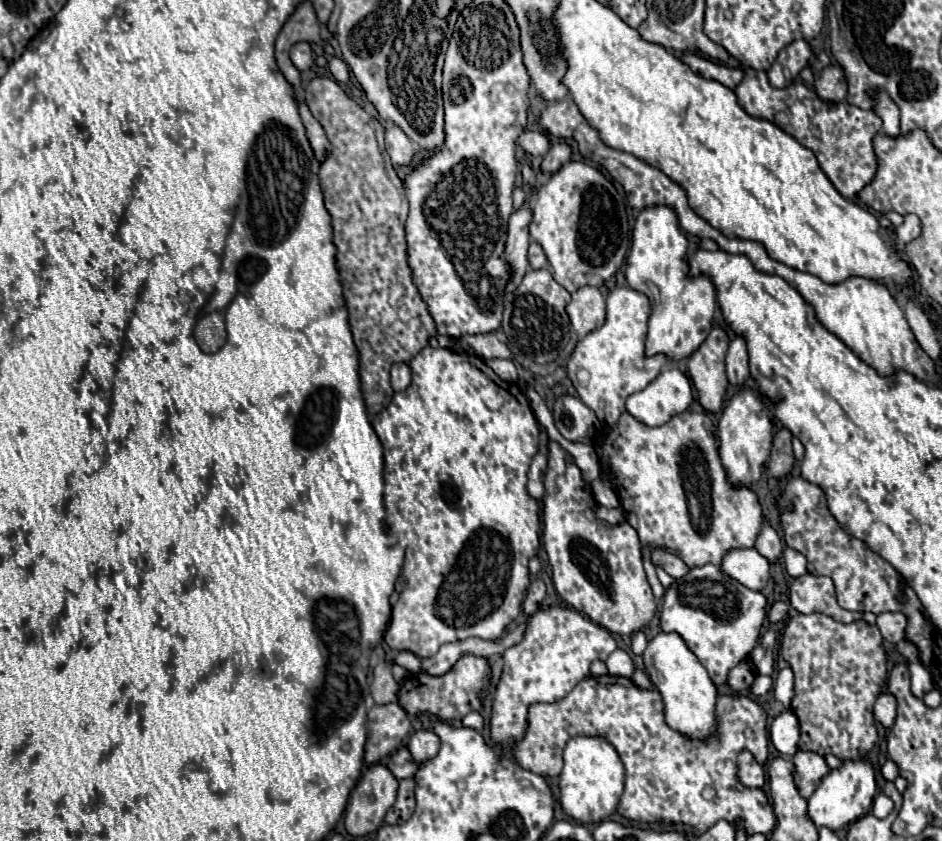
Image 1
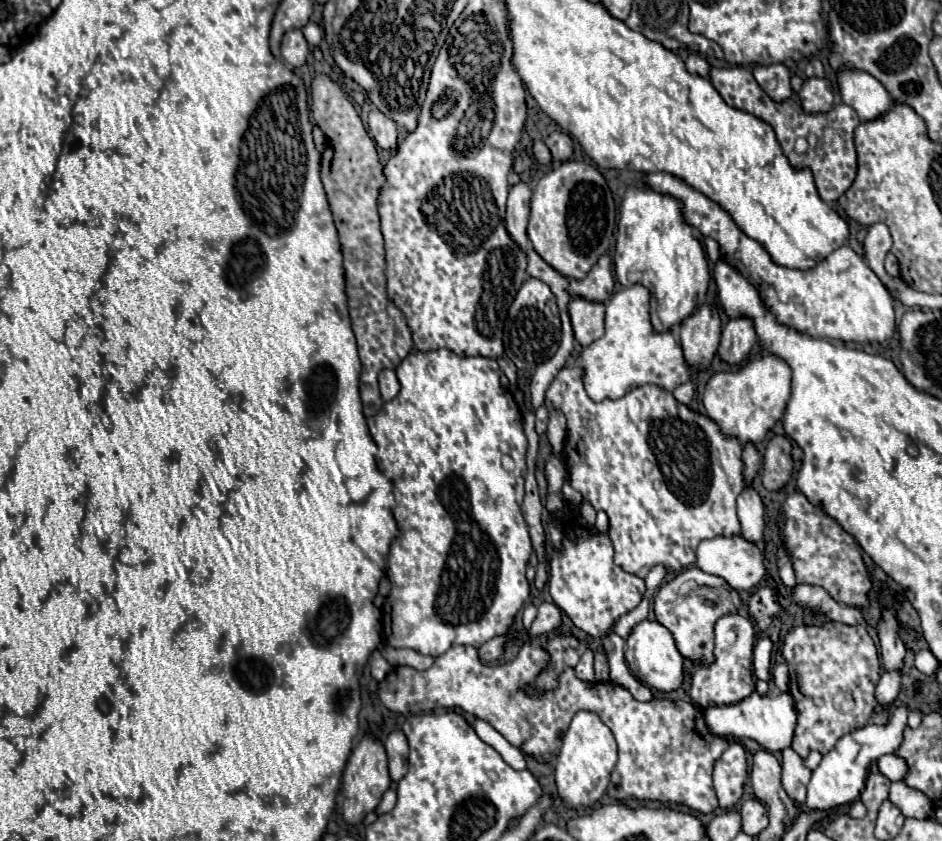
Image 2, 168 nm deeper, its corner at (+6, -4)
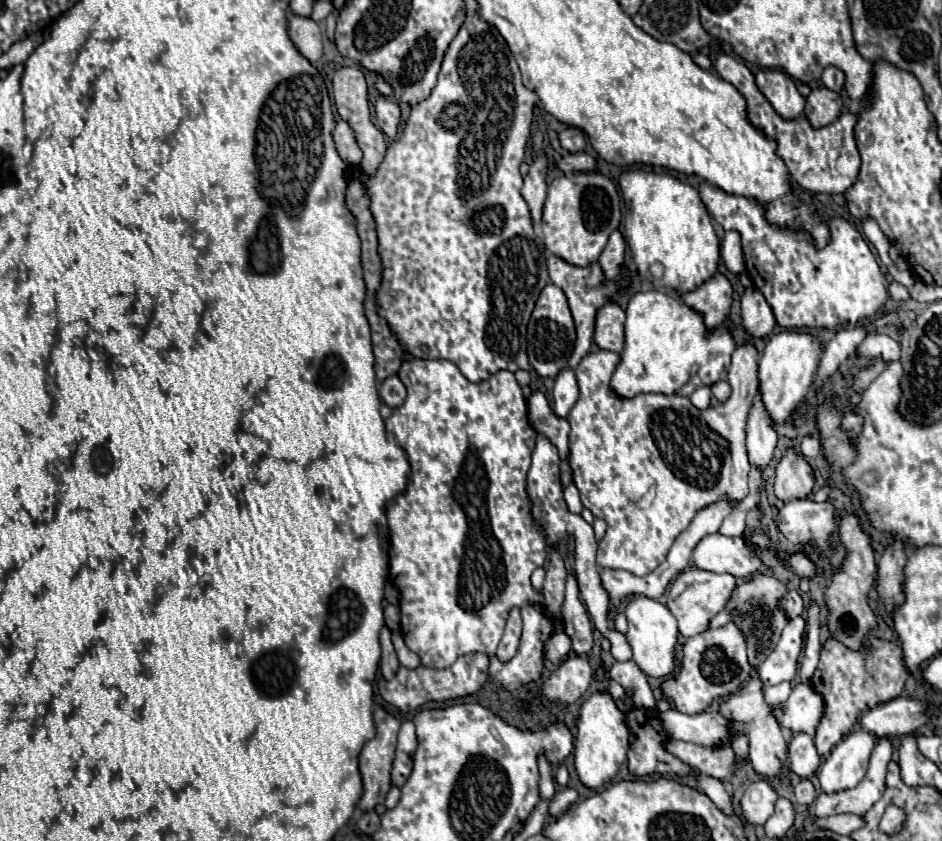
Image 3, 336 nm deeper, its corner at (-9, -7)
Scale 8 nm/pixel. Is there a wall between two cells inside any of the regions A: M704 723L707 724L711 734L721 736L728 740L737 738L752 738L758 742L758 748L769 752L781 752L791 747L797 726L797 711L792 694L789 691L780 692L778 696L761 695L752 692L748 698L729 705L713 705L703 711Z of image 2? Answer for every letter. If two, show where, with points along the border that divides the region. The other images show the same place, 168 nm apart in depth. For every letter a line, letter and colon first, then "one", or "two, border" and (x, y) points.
A: one

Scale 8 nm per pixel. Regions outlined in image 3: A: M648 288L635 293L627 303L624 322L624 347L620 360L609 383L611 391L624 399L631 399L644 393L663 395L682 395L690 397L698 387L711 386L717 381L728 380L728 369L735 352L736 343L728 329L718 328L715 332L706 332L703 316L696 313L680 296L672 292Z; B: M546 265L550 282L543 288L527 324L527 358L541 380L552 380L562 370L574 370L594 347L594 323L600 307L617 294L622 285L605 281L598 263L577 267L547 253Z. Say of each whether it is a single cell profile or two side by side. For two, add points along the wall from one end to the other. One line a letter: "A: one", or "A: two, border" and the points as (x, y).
A: one
B: two, border (550, 282), (555, 284), (566, 297), (575, 327), (573, 348), (565, 365), (566, 367)

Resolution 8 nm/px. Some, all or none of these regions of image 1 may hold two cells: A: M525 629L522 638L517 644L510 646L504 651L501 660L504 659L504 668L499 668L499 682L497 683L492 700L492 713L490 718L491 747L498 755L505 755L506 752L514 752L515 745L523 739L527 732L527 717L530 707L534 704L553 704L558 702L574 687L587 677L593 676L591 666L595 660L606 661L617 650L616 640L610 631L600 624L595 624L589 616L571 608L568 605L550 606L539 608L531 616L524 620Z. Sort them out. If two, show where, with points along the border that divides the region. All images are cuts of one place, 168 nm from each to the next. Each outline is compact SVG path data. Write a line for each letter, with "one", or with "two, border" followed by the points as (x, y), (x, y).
A: one

